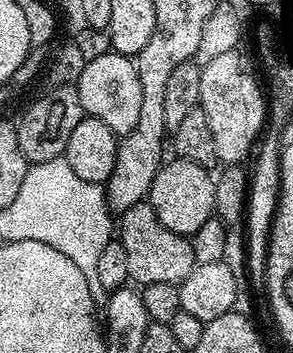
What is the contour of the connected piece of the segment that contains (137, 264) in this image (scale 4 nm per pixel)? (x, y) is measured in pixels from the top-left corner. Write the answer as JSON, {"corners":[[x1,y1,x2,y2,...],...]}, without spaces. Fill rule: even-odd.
{"corners":[[147,201,134,204,123,211,118,218,118,240,126,248,126,264,130,267,129,279,145,287,152,284,177,285,190,276,197,260,192,251,192,243,183,234,170,232]]}

